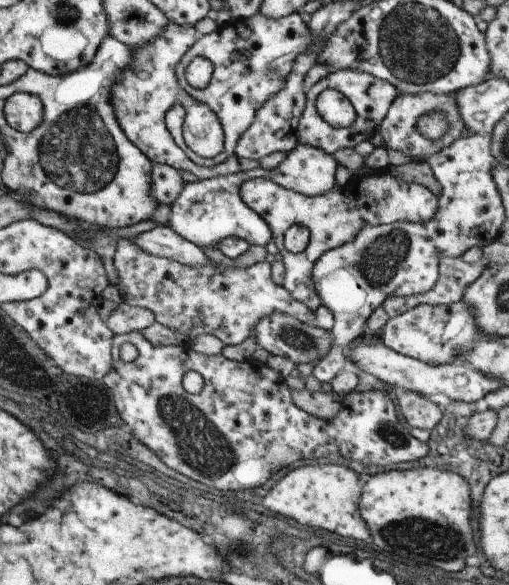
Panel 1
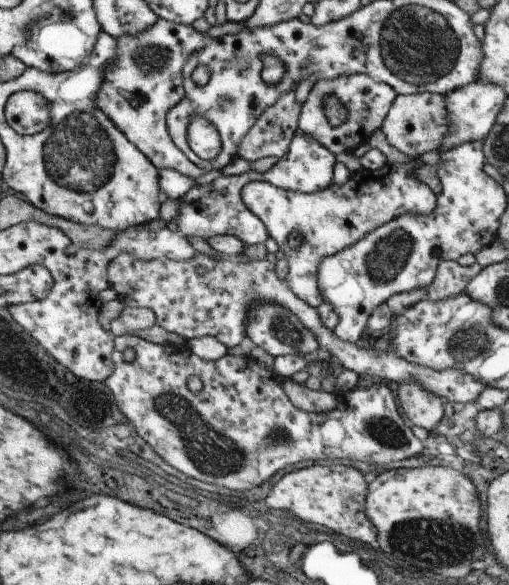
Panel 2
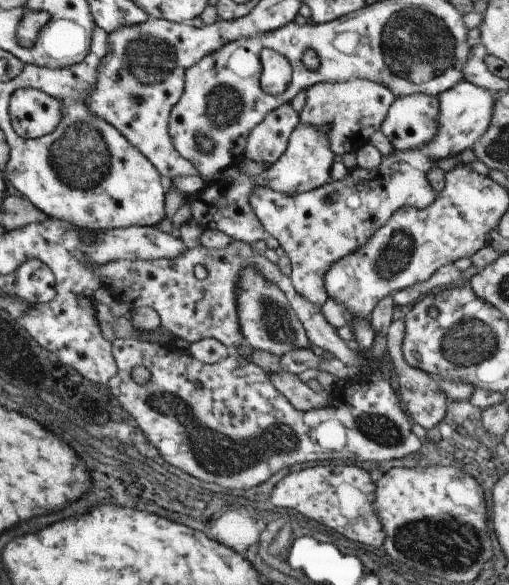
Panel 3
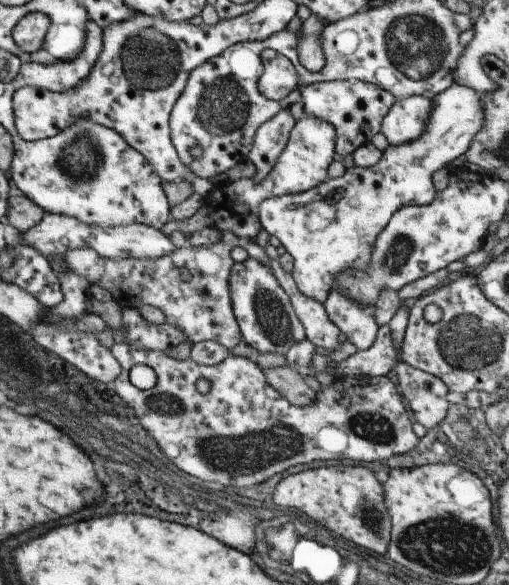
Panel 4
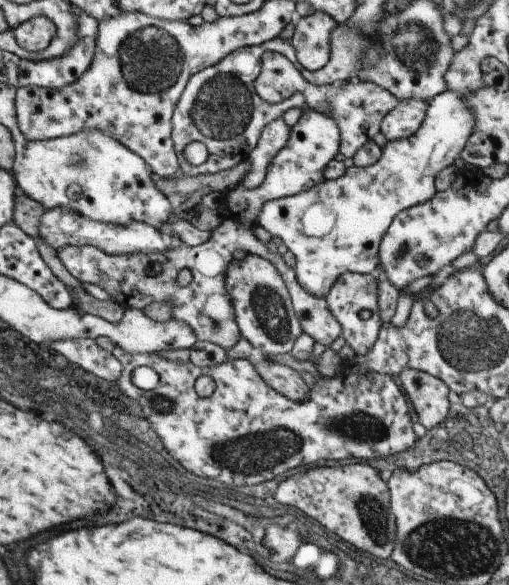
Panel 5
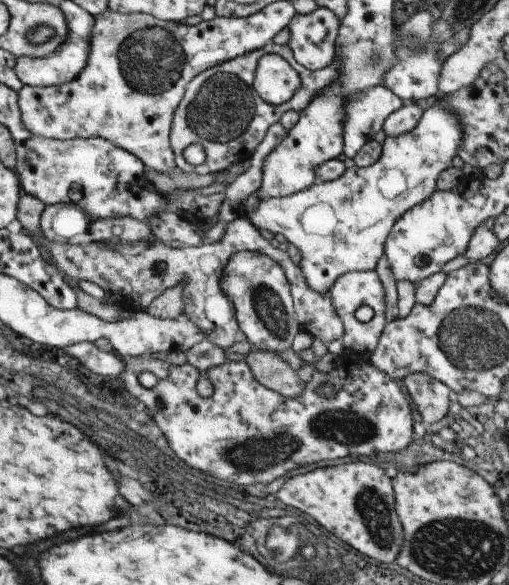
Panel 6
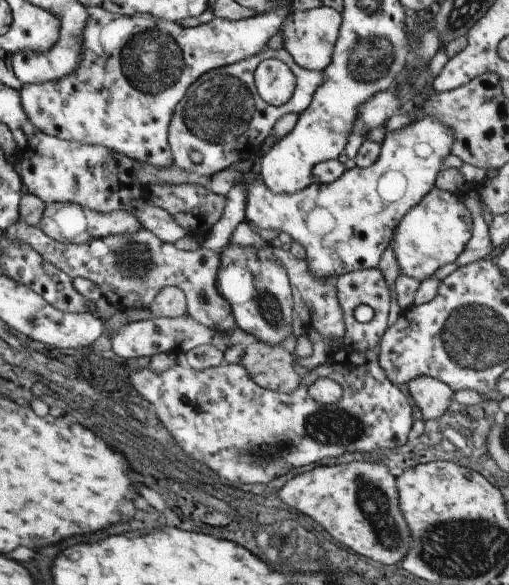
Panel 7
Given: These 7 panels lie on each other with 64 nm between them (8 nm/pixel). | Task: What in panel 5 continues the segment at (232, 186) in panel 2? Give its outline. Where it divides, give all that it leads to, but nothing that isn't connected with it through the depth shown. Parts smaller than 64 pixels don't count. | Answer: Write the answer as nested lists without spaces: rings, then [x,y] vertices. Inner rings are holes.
[[[305,110],[301,112],[299,120],[291,126],[291,134],[287,140],[287,146],[283,150],[279,150],[265,174],[265,182],[261,182],[257,188],[247,188],[241,184],[237,184],[233,190],[225,190],[219,192],[221,196],[217,198],[217,212],[223,220],[233,220],[237,222],[237,226],[241,226],[243,230],[253,232],[257,228],[257,216],[259,210],[265,202],[269,200],[279,200],[279,198],[289,198],[295,196],[299,192],[307,192],[309,188],[313,188],[315,184],[325,180],[325,168],[327,164],[333,160],[333,156],[339,152],[339,128],[337,122],[333,122],[331,116],[327,114],[319,114],[315,110]]]

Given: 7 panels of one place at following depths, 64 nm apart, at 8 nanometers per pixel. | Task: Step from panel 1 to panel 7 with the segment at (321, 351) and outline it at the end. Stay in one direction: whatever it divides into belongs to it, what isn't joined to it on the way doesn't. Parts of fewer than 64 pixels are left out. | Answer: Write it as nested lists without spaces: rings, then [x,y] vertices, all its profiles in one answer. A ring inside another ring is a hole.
[[[231,246],[221,252],[221,268],[217,272],[217,292],[227,298],[235,324],[245,334],[267,346],[281,346],[293,336],[291,320],[295,318],[293,294],[283,264],[273,258],[271,250]]]

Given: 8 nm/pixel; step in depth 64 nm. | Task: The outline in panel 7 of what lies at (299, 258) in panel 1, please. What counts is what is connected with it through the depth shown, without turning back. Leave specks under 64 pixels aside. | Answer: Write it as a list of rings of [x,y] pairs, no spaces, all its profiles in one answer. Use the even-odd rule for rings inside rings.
[[[419,114],[415,122],[411,122],[407,128],[385,134],[385,140],[381,142],[381,154],[375,164],[371,164],[365,170],[357,166],[345,170],[331,184],[311,184],[295,194],[273,194],[271,190],[265,188],[261,178],[249,182],[245,220],[257,228],[285,232],[291,236],[293,242],[301,244],[305,250],[307,270],[317,282],[333,282],[335,278],[347,272],[377,268],[381,254],[389,248],[395,226],[413,206],[417,206],[417,202],[421,202],[429,194],[429,190],[435,188],[433,180],[445,168],[445,158],[451,154],[453,142],[455,142],[453,130],[445,122],[439,122],[439,118],[433,116]]]

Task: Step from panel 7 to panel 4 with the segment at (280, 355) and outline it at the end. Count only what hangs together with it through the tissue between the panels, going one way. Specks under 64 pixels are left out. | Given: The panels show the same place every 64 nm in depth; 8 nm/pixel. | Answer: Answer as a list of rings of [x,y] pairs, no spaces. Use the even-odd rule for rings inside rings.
[[[287,366],[269,368],[263,374],[267,378],[267,384],[273,386],[289,404],[297,408],[305,408],[317,402],[317,394],[311,388],[307,388],[303,378],[297,372],[289,370]]]

